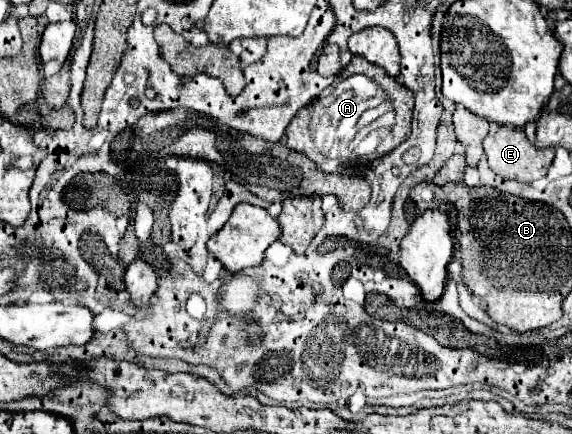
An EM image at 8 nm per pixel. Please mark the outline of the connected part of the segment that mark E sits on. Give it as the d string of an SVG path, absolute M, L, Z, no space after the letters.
M499 126L493 134L489 134L483 142L483 148L489 158L489 166L495 174L499 174L505 180L517 180L521 184L531 184L531 182L539 180L541 176L545 176L553 162L553 156L555 156L553 148L537 150L521 130L513 130L513 128L505 128L505 126Z

